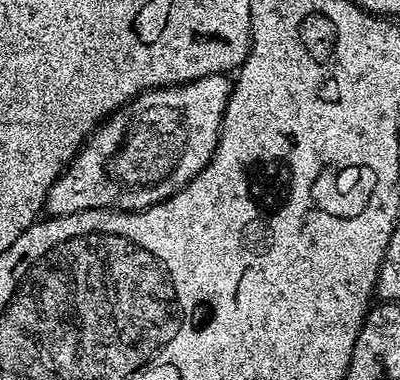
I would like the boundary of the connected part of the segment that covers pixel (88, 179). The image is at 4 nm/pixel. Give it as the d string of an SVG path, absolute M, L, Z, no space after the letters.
M213 73L182 85L166 85L163 89L147 89L110 114L87 137L78 153L52 183L46 196L45 212L51 217L66 217L85 209L113 209L133 213L147 209L186 184L212 159L218 135L222 131L222 116L230 98L232 81L226 73Z

